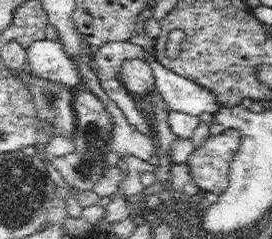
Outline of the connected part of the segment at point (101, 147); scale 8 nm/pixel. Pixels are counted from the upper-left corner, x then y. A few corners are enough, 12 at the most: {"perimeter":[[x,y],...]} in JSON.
{"perimeter":[[73,88],[73,153],[51,160],[82,217],[103,178],[114,128],[105,105]]}

